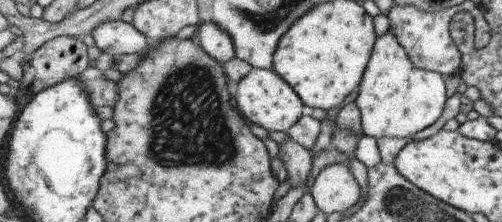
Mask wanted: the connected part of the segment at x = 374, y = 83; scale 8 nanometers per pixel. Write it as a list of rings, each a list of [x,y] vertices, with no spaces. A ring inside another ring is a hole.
[[[389,29],[374,39],[353,101],[360,115],[362,133],[378,137],[409,137],[429,127],[441,115],[445,85],[441,75],[424,70],[409,61],[402,45]]]

